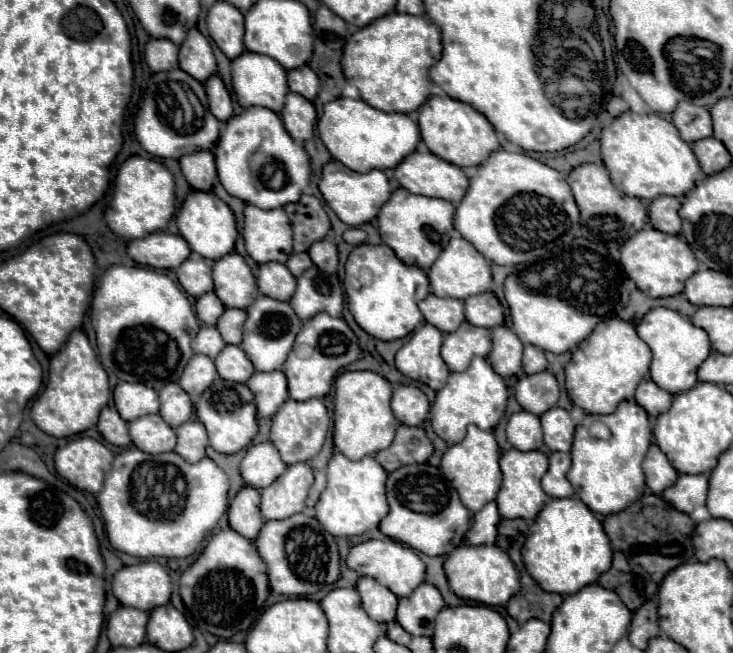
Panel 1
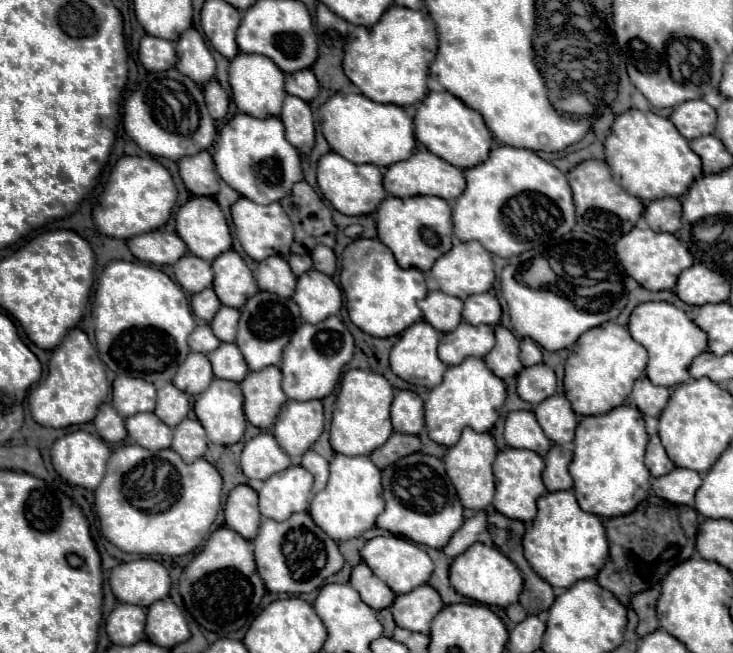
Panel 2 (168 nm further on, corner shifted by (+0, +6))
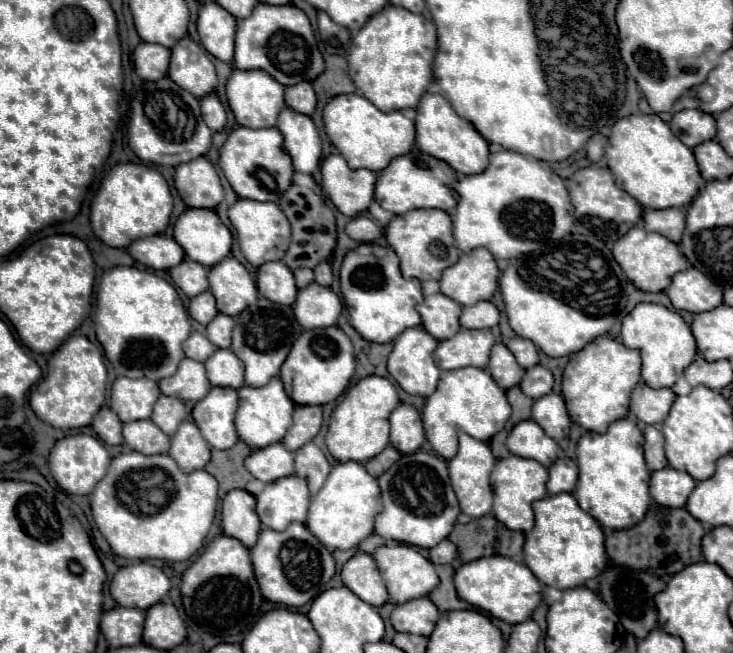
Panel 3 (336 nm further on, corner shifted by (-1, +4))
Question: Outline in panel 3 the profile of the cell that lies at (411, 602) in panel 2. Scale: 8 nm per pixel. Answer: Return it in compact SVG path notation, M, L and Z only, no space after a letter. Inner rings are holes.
M419 597L397 605L391 613L391 623L395 631L425 635L433 633L433 625L439 621L439 609L429 597Z

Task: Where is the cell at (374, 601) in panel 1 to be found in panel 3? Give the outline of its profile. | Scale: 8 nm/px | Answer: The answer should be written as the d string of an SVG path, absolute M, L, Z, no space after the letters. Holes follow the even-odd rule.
M357 553L351 557L341 571L341 579L359 599L373 607L381 607L389 599L379 569L373 557L367 553Z

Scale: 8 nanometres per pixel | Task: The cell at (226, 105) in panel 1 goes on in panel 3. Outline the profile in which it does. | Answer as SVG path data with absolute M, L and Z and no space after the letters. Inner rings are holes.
M209 93L201 99L201 113L203 113L205 123L209 125L209 129L221 131L225 127L225 117L227 117L225 107L215 93Z

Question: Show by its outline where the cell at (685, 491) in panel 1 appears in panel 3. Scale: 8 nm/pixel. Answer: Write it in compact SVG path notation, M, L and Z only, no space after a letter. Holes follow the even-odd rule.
M665 467L657 473L651 473L651 495L663 507L685 507L689 493L695 489L695 479L673 467Z

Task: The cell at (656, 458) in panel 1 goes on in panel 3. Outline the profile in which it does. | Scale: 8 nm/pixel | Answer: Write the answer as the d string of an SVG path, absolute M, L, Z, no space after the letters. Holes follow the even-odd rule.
M655 427L645 429L645 461L649 471L659 471L667 467L667 457L663 451L663 435Z

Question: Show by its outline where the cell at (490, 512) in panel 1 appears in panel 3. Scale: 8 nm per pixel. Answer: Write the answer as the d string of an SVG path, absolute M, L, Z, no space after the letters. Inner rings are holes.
M449 539L441 541L439 545L435 545L429 553L431 553L431 561L433 563L457 563L457 559L459 559L455 543L451 543Z

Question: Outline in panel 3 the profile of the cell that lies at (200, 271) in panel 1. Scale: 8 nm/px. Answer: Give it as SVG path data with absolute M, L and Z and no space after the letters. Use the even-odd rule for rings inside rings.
M185 257L185 261L181 261L179 265L175 265L169 273L171 273L173 283L187 297L197 297L197 293L203 293L203 291L209 289L209 281L207 281L209 269L203 267L197 261L191 261L191 259Z

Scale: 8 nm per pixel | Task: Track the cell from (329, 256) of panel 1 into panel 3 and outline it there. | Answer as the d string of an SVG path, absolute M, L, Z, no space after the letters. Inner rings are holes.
M321 261L315 269L315 281L319 283L319 285L325 285L325 287L329 287L331 285L331 265L329 265L329 261Z

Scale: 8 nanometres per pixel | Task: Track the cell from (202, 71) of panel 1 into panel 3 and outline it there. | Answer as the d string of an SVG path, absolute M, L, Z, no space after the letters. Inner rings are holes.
M183 37L171 49L169 77L183 89L189 89L189 93L193 93L197 99L201 99L205 93L213 93L217 85L215 65L211 63L207 51L191 37Z

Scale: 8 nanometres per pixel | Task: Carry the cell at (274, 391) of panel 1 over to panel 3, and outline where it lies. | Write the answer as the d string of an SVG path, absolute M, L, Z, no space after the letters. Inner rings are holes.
M273 377L273 381L263 387L243 385L239 389L239 409L235 417L239 439L253 449L261 449L265 445L271 445L273 441L281 441L281 437L285 437L285 433L289 431L289 425L293 425L293 409L295 403L287 397L279 377Z

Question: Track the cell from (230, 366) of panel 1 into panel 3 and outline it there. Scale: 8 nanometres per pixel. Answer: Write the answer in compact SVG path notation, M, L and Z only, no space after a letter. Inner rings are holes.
M217 349L205 361L205 369L209 373L211 385L239 389L245 383L243 379L245 367L241 365L241 359L231 349Z

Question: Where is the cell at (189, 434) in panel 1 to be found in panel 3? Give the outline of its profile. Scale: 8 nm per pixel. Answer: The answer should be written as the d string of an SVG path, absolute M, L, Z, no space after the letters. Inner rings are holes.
M183 421L177 433L171 437L169 455L177 461L183 473L191 473L193 469L203 469L211 459L209 443L201 435L199 427L189 421Z

